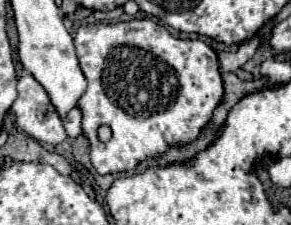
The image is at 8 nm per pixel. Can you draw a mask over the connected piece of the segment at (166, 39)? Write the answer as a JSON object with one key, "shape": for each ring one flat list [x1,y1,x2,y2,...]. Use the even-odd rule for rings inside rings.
{"shape":[[134,18,116,24,86,24,78,28,74,46,80,68,88,80,88,88,78,102,78,108,84,114,82,130,92,146,90,160,100,174,134,170,138,162,162,154,172,144,188,144,190,140,196,140,224,96,216,52,202,40,174,38,154,20],[102,124,112,130,112,138,108,142,98,140,98,128]]}

